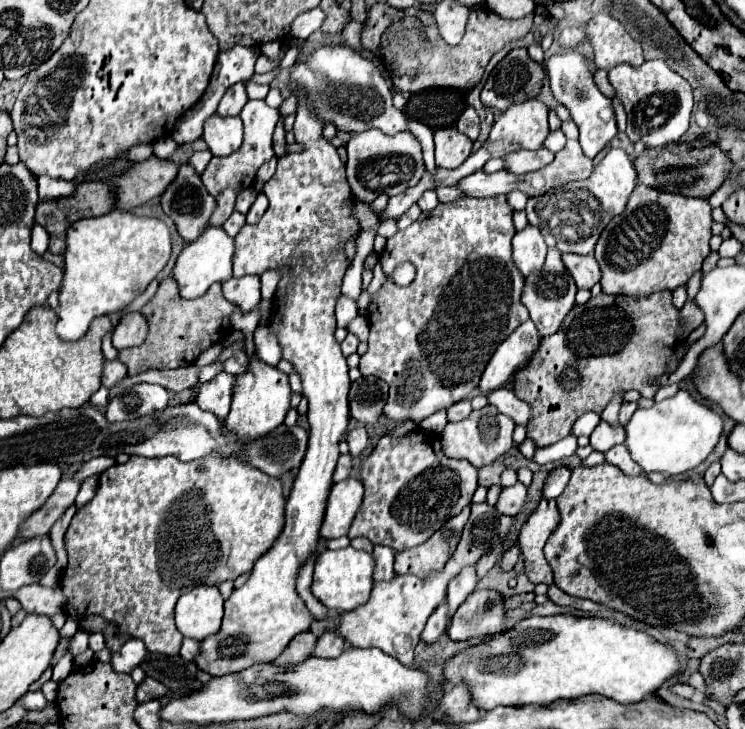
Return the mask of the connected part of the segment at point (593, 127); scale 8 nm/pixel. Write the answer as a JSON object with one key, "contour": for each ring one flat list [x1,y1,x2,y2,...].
{"contour":[[567,50,567,52,561,52,561,54,553,54,549,60,547,60,547,70,549,70,549,78,551,78,551,90,555,94,555,98,569,108,571,112,571,118,573,122,579,126,579,142,581,142,581,148,589,158,595,158,607,142,611,142,611,138,617,134,617,124,615,124,615,112,613,112,613,106,611,106,611,100,605,98,595,82,593,82,593,76,587,68,587,62,585,58,575,52,575,50]]}

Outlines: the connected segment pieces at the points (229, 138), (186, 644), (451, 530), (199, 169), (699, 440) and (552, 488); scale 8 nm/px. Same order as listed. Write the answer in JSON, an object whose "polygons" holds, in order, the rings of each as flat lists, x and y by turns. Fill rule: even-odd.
{"polygons":[[[217,114,205,122,203,138,213,156,229,156,243,144,243,122,241,118,221,118]],[[185,638,185,640,183,640,183,646,181,646,181,652,179,652,179,654,181,654,185,660,195,660,195,656,199,654,199,642]],[[465,508,455,518,447,520,441,530,435,532,427,542,395,554,395,572,397,574,415,574,425,578,433,570,441,570,461,538,461,530,469,518,469,508]],[[205,150,205,152,195,152,195,154,191,156,189,164,195,168,197,174,203,174,203,170,205,170,207,164,209,164,209,160,211,160,211,152]],[[679,390,673,398,653,404,651,408,637,408,625,430,625,444,631,458,639,462,645,472,655,470,675,476,699,466,713,452,723,434,723,420,715,410,697,402,689,392]],[[565,466,555,468,555,470,547,476,541,494,543,494,547,500,557,498,557,496,565,490,565,486,567,486,567,482,569,482,569,476,571,476,571,470,569,470,569,468,565,468]]]}

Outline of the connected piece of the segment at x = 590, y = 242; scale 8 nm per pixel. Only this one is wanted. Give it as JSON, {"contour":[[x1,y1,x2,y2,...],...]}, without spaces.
{"contour":[[611,148,587,180,569,182,539,198,529,198,525,208,527,220,529,224,535,224,541,230,545,242,551,248,559,248,559,252,591,254,603,228,611,222,613,216,625,210,625,204,635,186,637,172,633,160,625,150]]}

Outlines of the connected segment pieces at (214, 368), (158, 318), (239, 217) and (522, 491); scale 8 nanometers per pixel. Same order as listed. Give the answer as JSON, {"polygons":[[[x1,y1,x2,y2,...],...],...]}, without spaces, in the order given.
{"polygons":[[[216,362,201,367,199,371,198,381,200,383,204,383,213,379,217,374,223,371,223,363,224,362]],[[165,278,153,296,151,302,143,306,143,314,149,322,149,336,143,346,127,348,119,352,119,360,127,366,127,374,133,378,141,372,153,370,145,366,159,366,157,370,165,368,181,368,189,366,197,360,197,356,213,344,223,342,231,334,231,314,235,312,235,304,223,298,221,284,213,284,205,296,195,300,183,300,175,288,173,278]],[[235,210,235,212,225,220,223,230,225,230,229,236,237,236,237,232,239,232,243,226,245,226,245,216]],[[517,482,515,486,501,490,499,502,497,502,495,506,497,506,499,512,503,512,503,514,517,516,517,514,523,510,525,502,527,502,527,488,525,488,521,482]]]}

